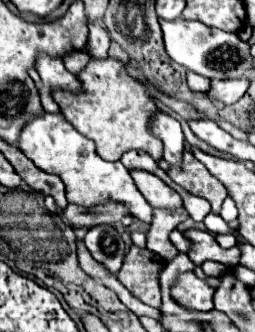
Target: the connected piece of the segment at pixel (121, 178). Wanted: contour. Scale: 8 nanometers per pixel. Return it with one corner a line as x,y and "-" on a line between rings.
40,114
28,120
20,132
18,148
34,162
36,168
48,174
58,174
66,186
66,200
70,204
92,208
106,202
124,204
134,218
152,224
152,206
146,204
142,194
130,180
130,172
122,162
106,162
96,154
96,144
82,136
62,114

